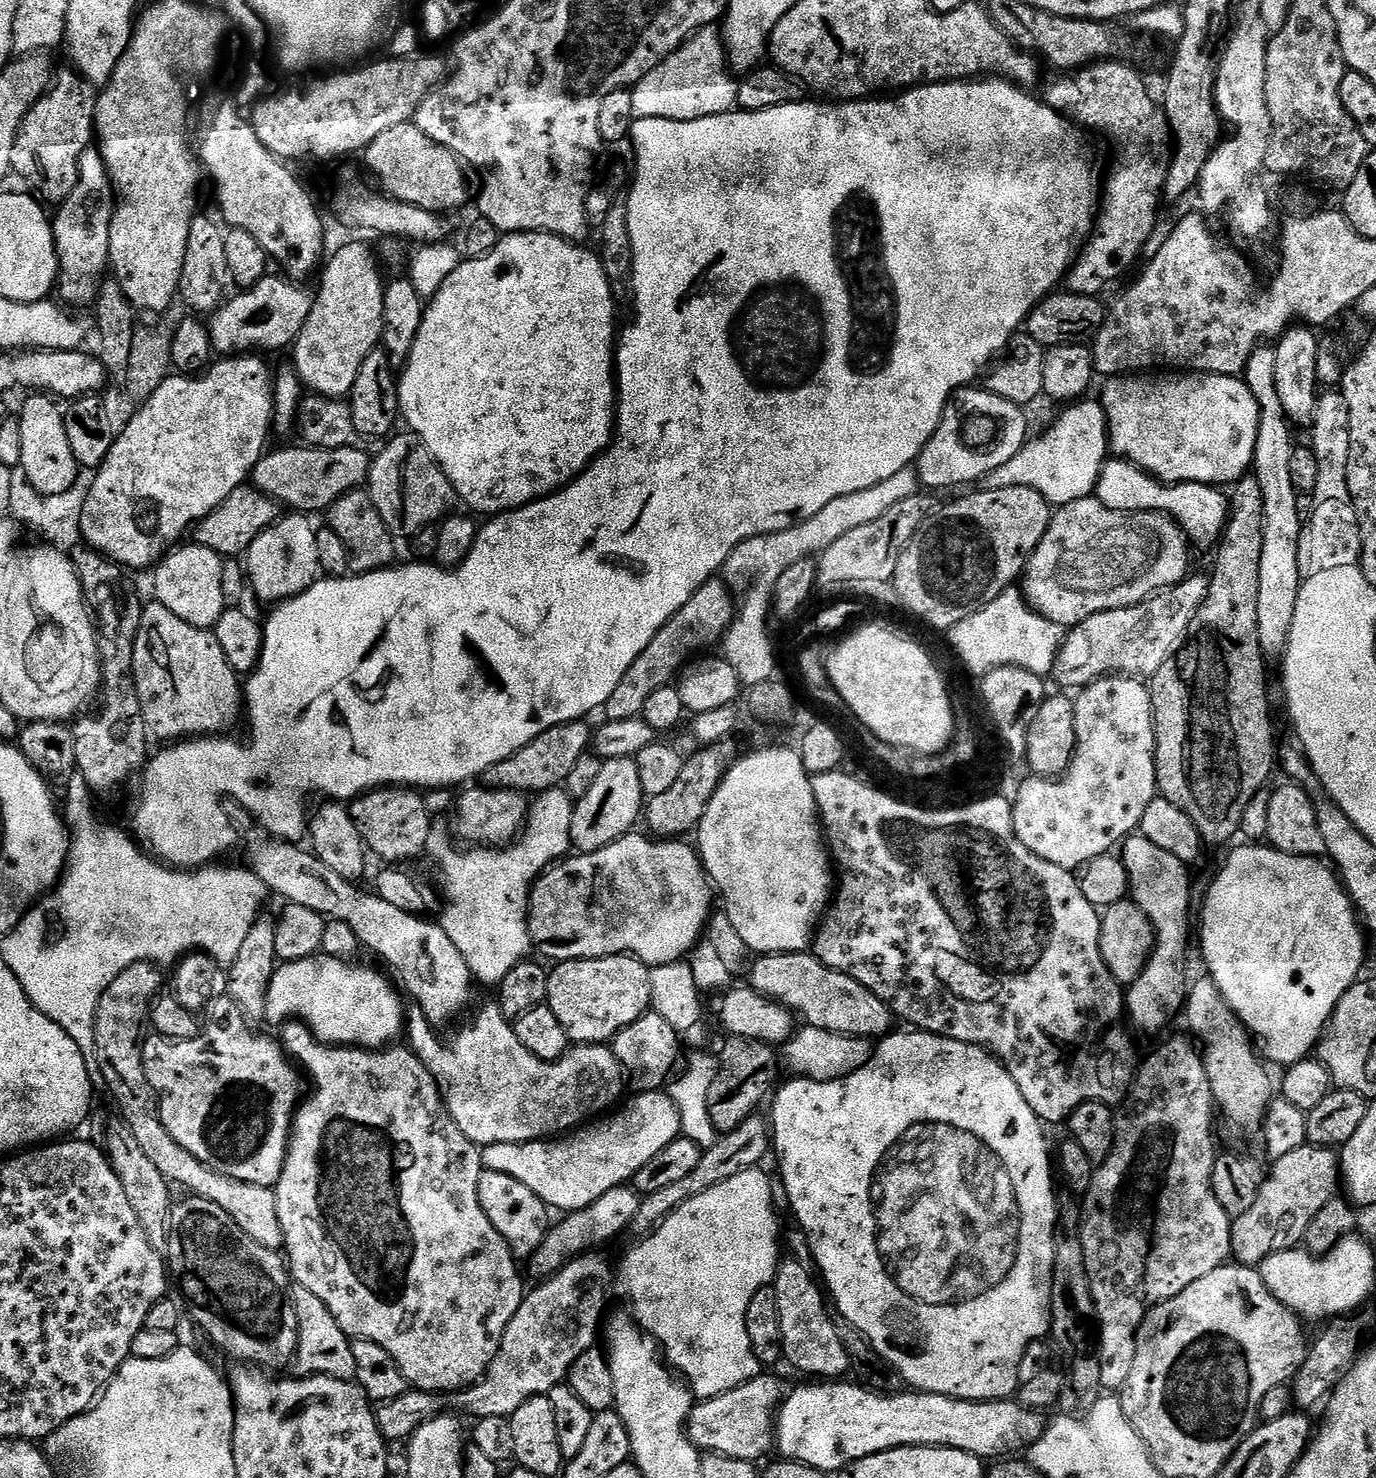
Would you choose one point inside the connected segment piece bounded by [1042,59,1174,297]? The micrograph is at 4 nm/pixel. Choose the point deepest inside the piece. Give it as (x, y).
(1110, 98)

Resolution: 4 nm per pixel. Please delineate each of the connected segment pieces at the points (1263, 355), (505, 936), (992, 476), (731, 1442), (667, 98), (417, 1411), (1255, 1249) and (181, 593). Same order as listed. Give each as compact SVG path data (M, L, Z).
M1261 346L1254 350L1254 354L1250 358L1250 362L1244 368L1244 375L1242 377L1245 384L1247 384L1250 394L1254 394L1254 402L1258 402L1258 442L1254 446L1254 474L1258 478L1258 484L1262 486L1262 498L1264 502L1264 537L1262 538L1262 566L1260 567L1260 585L1258 586L1258 642L1264 651L1265 661L1272 662L1272 660L1279 661L1284 655L1288 639L1290 638L1290 626L1294 622L1294 606L1298 606L1298 594L1300 593L1300 586L1302 577L1298 570L1298 538L1300 537L1300 530L1302 527L1302 512L1300 516L1300 500L1301 497L1294 490L1294 482L1290 479L1290 454L1294 447L1292 441L1293 425L1290 423L1288 415L1282 410L1282 398L1278 398L1278 390L1274 387L1274 354L1275 347Z
M563 787L549 792L541 792L537 797L538 804L531 807L526 823L518 839L506 848L473 847L468 852L459 852L455 848L453 833L440 822L433 823L426 849L427 859L432 859L440 867L444 875L444 900L448 905L444 908L444 917L438 920L441 928L446 930L450 942L462 950L462 958L466 958L466 966L470 966L473 977L484 984L500 985L514 970L514 966L523 964L533 951L530 930L528 929L528 900L532 897L532 887L536 881L553 867L565 859L573 851L572 819L576 805Z
M1081 399L1073 403L1044 436L1029 439L1010 462L998 466L986 477L989 488L1024 486L1036 490L1048 500L1049 505L1069 504L1093 495L1102 465L1109 459L1108 420L1104 417L1104 405L1099 399Z
M767 1374L758 1375L726 1394L693 1403L686 1425L688 1437L701 1453L717 1452L719 1456L760 1462L768 1451L773 1451L774 1429L781 1403L779 1382Z
M715 27L703 28L631 89L634 114L638 120L697 120L717 116L737 107L737 87L738 80L728 67L728 54L724 51L721 33Z
M585 1254L568 1261L563 1268L547 1277L536 1289L529 1291L525 1295L522 1306L510 1318L510 1326L506 1326L506 1334L502 1334L502 1346L498 1354L494 1354L494 1362L490 1362L488 1373L478 1384L472 1385L467 1390L461 1390L455 1394L433 1394L430 1392L418 1392L409 1390L394 1398L390 1402L379 1405L375 1409L376 1425L380 1428L385 1441L392 1440L407 1441L420 1426L430 1422L436 1417L443 1417L445 1413L463 1414L462 1412L473 1412L476 1420L482 1418L511 1418L514 1410L522 1406L535 1396L547 1396L548 1391L554 1386L565 1383L568 1378L568 1371L572 1368L572 1363L586 1350L590 1350L598 1340L598 1329L602 1324L602 1317L605 1315L604 1303L608 1296L604 1291L608 1288L608 1283L613 1283L614 1268L608 1265L608 1260L598 1254Z
M1306 1142L1298 1150L1290 1150L1290 1154L1282 1154L1271 1166L1272 1177L1260 1184L1254 1206L1232 1222L1230 1256L1241 1266L1263 1265L1269 1256L1303 1245L1310 1222L1337 1195L1341 1183L1339 1155L1316 1144Z
M195 542L189 544L189 548L182 546L171 551L155 569L155 599L162 606L166 606L166 610L178 614L182 622L190 622L190 626L212 630L226 611L222 590L225 561L214 550L203 548Z

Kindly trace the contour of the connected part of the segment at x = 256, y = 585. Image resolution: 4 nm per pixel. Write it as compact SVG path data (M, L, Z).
M290 514L278 520L263 532L246 553L246 575L251 595L275 606L308 591L312 584L321 579L322 569L318 552L317 529L307 515Z

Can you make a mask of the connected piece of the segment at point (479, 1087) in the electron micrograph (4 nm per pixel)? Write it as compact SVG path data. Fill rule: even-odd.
M496 1002L484 1004L477 1010L472 1028L458 1033L452 1040L452 1048L443 1044L436 1032L439 1031L424 1016L422 1009L413 1007L407 1013L407 1047L416 1053L426 1070L434 1074L440 1084L440 1093L444 1095L444 1105L448 1107L454 1122L458 1122L458 1130L462 1130L462 1134L466 1134L466 1138L470 1138L477 1146L529 1144L535 1140L547 1140L571 1133L585 1122L596 1118L591 1116L615 1109L621 1103L620 1095L623 1094L624 1088L626 1089L624 1067L612 1053L611 1047L602 1044L581 1044L569 1047L567 1056L554 1061L553 1064L540 1060L530 1054L530 1050L526 1050L522 1042L518 1042L515 1027L505 1018L499 1003Z

